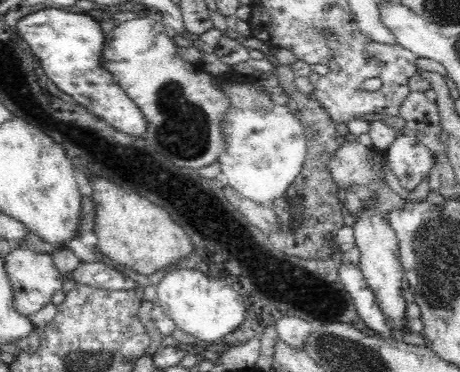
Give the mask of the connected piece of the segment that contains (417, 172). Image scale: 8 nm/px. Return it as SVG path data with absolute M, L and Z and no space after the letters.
M399 135L387 150L387 164L398 178L400 186L414 190L422 180L429 177L434 168L434 153L414 135Z

